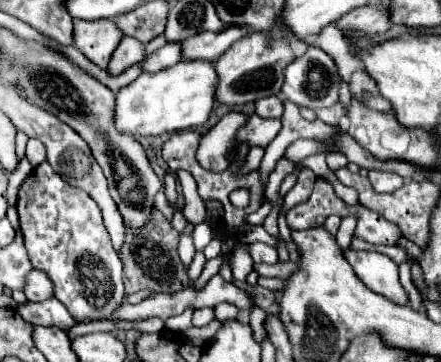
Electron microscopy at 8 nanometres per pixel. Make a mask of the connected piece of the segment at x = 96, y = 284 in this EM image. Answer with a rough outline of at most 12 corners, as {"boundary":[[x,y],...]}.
{"boundary":[[53,168],[21,184],[35,270],[73,318],[111,316],[123,266],[97,202]]}

